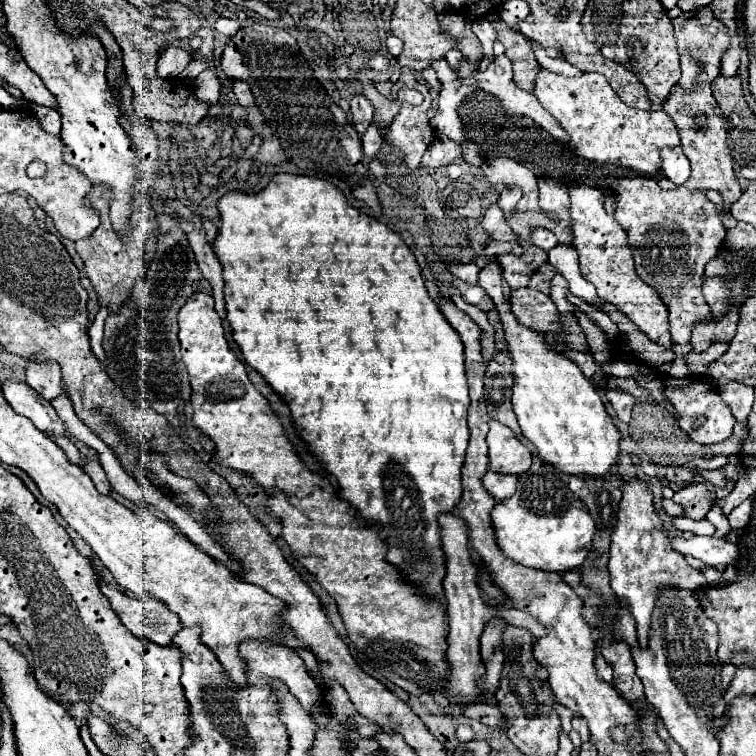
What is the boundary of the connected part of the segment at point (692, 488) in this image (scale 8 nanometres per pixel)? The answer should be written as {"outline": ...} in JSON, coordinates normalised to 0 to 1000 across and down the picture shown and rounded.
{"outline":[[[919,636],[903,647],[898,647],[890,655],[890,663],[903,668],[906,681],[911,687],[933,687],[938,673],[943,671],[943,655],[940,655],[940,642],[933,636]]]}

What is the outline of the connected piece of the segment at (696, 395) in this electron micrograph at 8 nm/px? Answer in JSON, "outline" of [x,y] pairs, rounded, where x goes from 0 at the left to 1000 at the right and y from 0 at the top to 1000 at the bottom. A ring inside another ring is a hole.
{"outline":[[[911,496],[903,507],[888,507],[882,499],[877,499],[877,530],[890,536],[890,546],[898,557],[898,565],[906,567],[906,573],[914,578],[914,583],[927,589],[943,589],[959,583],[970,573],[974,560],[967,541],[956,533],[954,522],[946,520],[948,512],[933,501],[933,496]]]}

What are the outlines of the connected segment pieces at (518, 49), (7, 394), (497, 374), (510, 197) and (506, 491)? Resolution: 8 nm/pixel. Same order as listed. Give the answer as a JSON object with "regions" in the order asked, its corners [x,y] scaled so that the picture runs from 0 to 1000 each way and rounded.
{"regions":[[[[663,25],[652,28],[652,36],[657,38],[657,52],[668,60],[668,73],[679,83],[681,112],[692,120],[705,123],[705,104],[713,97],[713,83],[705,73],[702,57],[697,54],[697,49],[692,49],[684,38],[668,33]]],[[[4,504],[1,517],[9,533],[17,538],[17,544],[44,557],[49,567],[54,567],[57,573],[70,570],[73,575],[86,575],[86,562],[75,552],[67,533],[60,530],[54,522],[49,522],[49,517],[41,517],[36,507]]],[[[647,478],[644,496],[642,496],[642,530],[644,530],[644,544],[649,554],[663,557],[673,567],[681,570],[681,575],[702,594],[702,599],[710,604],[708,591],[692,578],[689,565],[684,560],[684,552],[676,541],[676,512],[679,512],[679,499],[668,485],[663,485],[657,478]]],[[[668,247],[663,253],[663,258],[660,258],[660,274],[665,276],[668,284],[673,284],[673,282],[681,279],[681,271],[687,269],[689,258],[692,258],[692,253],[687,253],[684,247]]],[[[644,623],[644,628],[639,631],[639,642],[657,663],[665,663],[681,652],[684,628],[665,628],[655,623]]]]}

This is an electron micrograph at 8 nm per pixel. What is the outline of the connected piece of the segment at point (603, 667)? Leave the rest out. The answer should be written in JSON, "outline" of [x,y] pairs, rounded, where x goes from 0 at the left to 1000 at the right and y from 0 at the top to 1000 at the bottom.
{"outline":[[[792,864],[790,872],[787,872],[787,882],[790,882],[790,890],[792,890],[792,896],[795,896],[798,901],[803,901],[803,903],[811,901],[811,885],[808,885],[808,880],[800,877],[800,872],[798,872],[795,864]]]}

